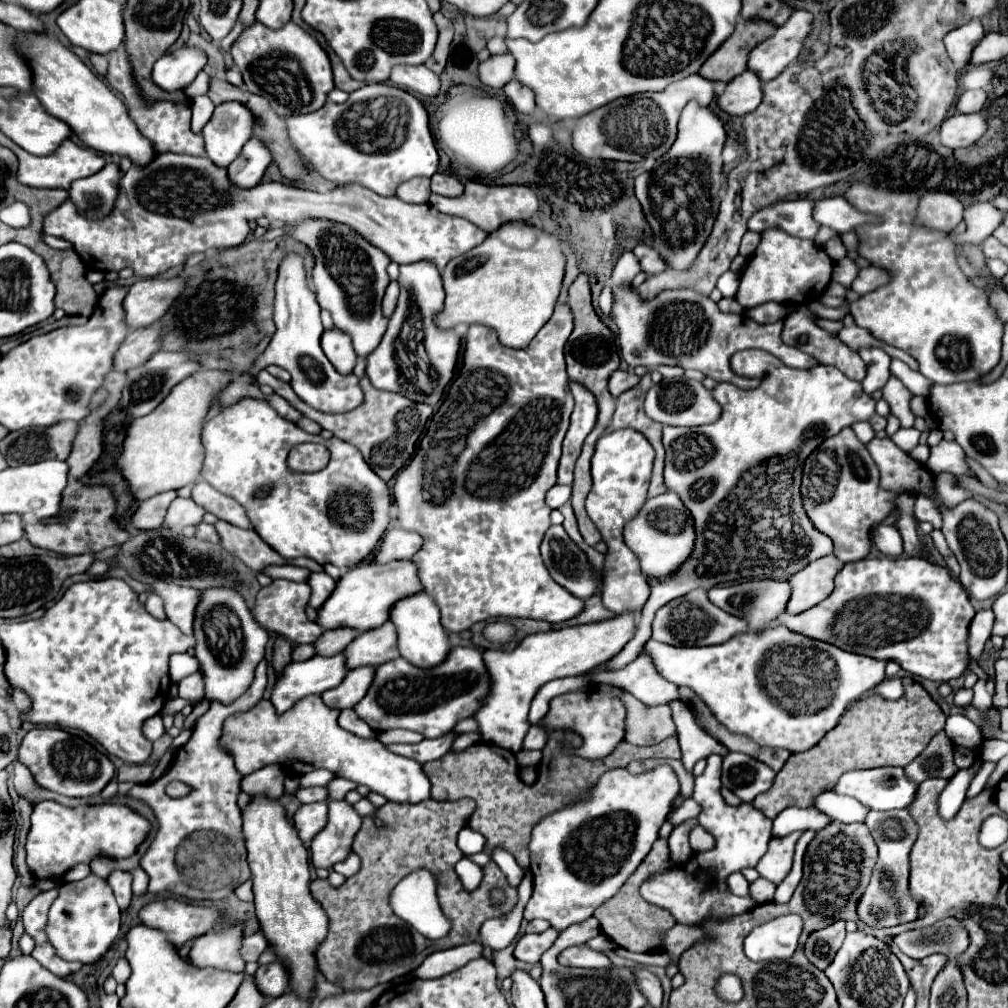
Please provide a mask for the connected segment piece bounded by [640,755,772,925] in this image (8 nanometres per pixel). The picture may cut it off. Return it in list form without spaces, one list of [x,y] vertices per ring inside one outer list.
[[[710,755],[706,771],[696,777],[692,793],[692,799],[702,805],[702,813],[698,817],[700,825],[704,825],[706,831],[716,837],[716,847],[706,853],[696,853],[686,865],[682,865],[684,869],[670,869],[670,873],[664,871],[654,875],[640,887],[640,893],[646,901],[668,909],[674,913],[676,921],[684,925],[702,925],[708,917],[726,919],[730,915],[750,911],[756,905],[754,899],[732,895],[726,887],[726,877],[744,867],[756,867],[756,863],[768,851],[768,841],[772,839],[772,819],[764,817],[762,811],[754,809],[750,803],[742,803],[740,807],[724,803],[720,795],[720,767],[722,757]]]

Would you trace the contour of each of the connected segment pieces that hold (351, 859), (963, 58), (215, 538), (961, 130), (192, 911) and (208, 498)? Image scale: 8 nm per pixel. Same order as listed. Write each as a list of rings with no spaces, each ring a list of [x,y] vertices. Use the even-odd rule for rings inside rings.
[[[350,853],[342,863],[334,865],[334,871],[342,873],[344,877],[352,877],[354,873],[358,873],[358,869],[360,869],[360,859],[356,857],[356,853]]]
[[[970,21],[968,25],[962,25],[954,31],[950,31],[946,37],[944,37],[944,45],[946,45],[946,51],[950,55],[950,59],[958,65],[958,67],[964,67],[970,63],[970,57],[972,57],[972,49],[978,45],[978,41],[984,37],[984,29],[982,29],[982,23],[980,21]]]
[[[200,522],[197,525],[196,537],[210,542],[215,542],[215,543],[220,542],[220,537],[217,534],[214,526],[212,524],[207,524],[205,522]]]
[[[956,113],[940,125],[940,141],[946,147],[970,147],[988,129],[988,121],[982,113]]]
[[[160,899],[140,911],[144,925],[168,933],[168,939],[180,949],[188,939],[208,933],[216,923],[218,911],[196,907],[180,899]]]
[[[198,481],[192,489],[192,499],[202,505],[208,513],[214,513],[218,519],[228,521],[236,527],[250,529],[250,521],[246,517],[244,507],[234,501],[232,497],[226,497],[224,493],[218,493],[214,487],[210,487],[206,481]]]

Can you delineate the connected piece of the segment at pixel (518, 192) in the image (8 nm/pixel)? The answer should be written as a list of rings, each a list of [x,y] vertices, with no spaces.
[[[468,181],[466,191],[458,197],[449,198],[432,193],[429,203],[432,203],[440,213],[448,213],[448,215],[456,213],[458,217],[472,221],[474,225],[478,225],[488,233],[496,231],[500,225],[508,221],[526,221],[538,211],[538,197],[534,189],[530,189],[528,185],[482,185],[476,181]]]

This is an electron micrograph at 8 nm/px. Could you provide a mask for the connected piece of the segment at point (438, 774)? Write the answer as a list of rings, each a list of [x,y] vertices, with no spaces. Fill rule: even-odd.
[[[550,733],[548,743],[544,747],[544,757],[538,765],[538,779],[534,785],[522,785],[516,773],[516,761],[508,763],[502,755],[502,749],[496,745],[472,745],[464,751],[450,751],[444,757],[430,761],[424,765],[428,779],[432,783],[432,799],[436,801],[456,801],[462,797],[470,797],[476,801],[476,809],[470,815],[470,829],[482,833],[488,841],[486,851],[490,853],[494,847],[504,847],[514,853],[520,867],[530,865],[530,831],[540,821],[558,809],[574,803],[582,793],[596,785],[598,777],[610,769],[626,767],[630,761],[648,758],[681,759],[681,749],[677,734],[654,745],[654,747],[636,747],[626,741],[618,745],[614,753],[600,761],[588,761],[578,755],[568,755],[562,751],[562,745],[568,743],[574,749],[580,747],[580,737],[574,733]],[[616,753],[624,753],[624,757],[616,757]]]

